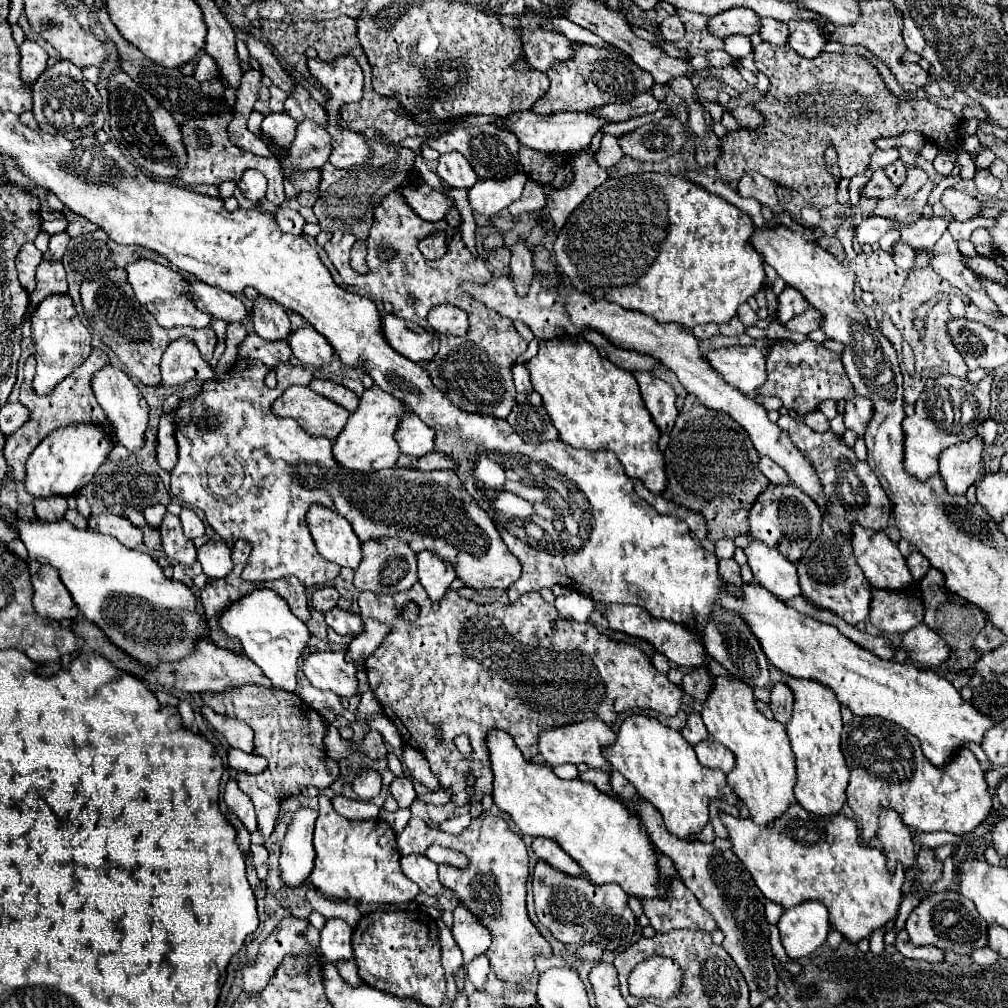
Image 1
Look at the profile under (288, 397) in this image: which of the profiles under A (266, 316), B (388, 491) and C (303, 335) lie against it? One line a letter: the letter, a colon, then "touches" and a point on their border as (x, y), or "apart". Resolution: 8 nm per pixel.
A: apart
B: touches (294, 419)
C: apart

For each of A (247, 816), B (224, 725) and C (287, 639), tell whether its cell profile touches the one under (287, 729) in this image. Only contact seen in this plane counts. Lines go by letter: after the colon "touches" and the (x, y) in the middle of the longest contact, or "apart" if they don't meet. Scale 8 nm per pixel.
A: touches (251, 800)
B: touches (235, 719)
C: touches (282, 689)

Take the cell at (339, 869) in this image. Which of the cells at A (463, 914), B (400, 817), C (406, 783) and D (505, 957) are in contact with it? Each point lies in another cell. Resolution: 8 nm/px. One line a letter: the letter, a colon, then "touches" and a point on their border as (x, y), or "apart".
A: apart
B: touches (388, 824)
C: apart
D: touches (397, 846)

